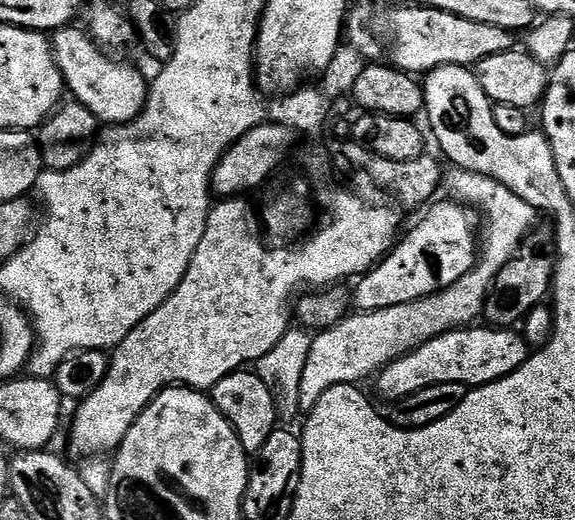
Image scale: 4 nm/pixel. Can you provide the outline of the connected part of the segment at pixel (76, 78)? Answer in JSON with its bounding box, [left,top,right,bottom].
[52,28,147,126]

